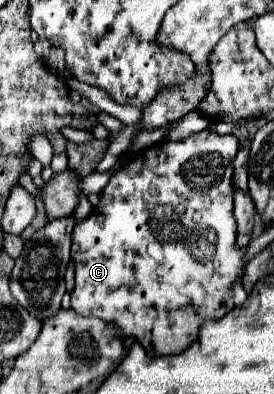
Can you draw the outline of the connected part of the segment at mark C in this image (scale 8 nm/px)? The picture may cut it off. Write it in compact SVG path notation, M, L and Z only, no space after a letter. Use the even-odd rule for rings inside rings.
M208 129L190 135L182 141L162 141L156 143L142 153L132 155L108 181L108 185L100 193L100 203L94 207L92 215L84 221L76 223L72 231L72 261L76 271L76 287L72 291L72 309L82 317L100 317L106 323L114 323L116 329L122 335L134 335L144 347L150 347L150 355L172 355L184 351L192 341L196 341L202 325L210 319L222 319L230 309L234 309L232 297L230 297L230 285L236 277L244 273L242 267L242 251L234 247L236 241L236 221L232 217L232 205L234 205L234 187L232 187L232 161L240 149L240 143L234 135L218 135ZM172 221L178 221L178 225L184 231L194 233L172 233Z

